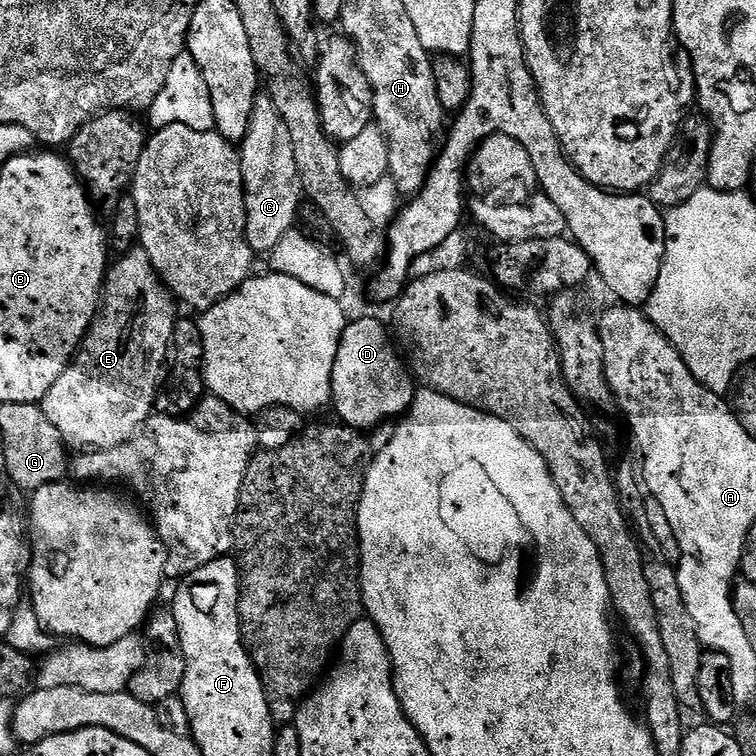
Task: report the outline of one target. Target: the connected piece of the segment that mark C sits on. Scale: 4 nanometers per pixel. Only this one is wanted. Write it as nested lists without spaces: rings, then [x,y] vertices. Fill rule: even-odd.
[[[266,94],[257,95],[253,103],[252,117],[245,138],[238,144],[240,165],[244,175],[244,197],[246,198],[246,242],[250,242],[253,253],[267,254],[286,238],[286,234],[297,227],[296,212],[305,199],[304,187],[298,178],[298,162],[294,162],[294,142],[290,142],[290,130],[282,122],[282,114]]]

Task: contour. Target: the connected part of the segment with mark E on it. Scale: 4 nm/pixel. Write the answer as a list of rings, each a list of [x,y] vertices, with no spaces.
[[[133,247],[119,259],[106,273],[100,306],[88,335],[77,348],[71,364],[58,378],[58,382],[50,386],[39,403],[46,418],[50,418],[58,434],[62,434],[64,443],[76,450],[122,446],[131,436],[136,435],[149,416],[153,415],[158,389],[162,384],[162,373],[170,356],[172,335],[178,319],[177,301],[160,281],[160,276],[143,248]]]

